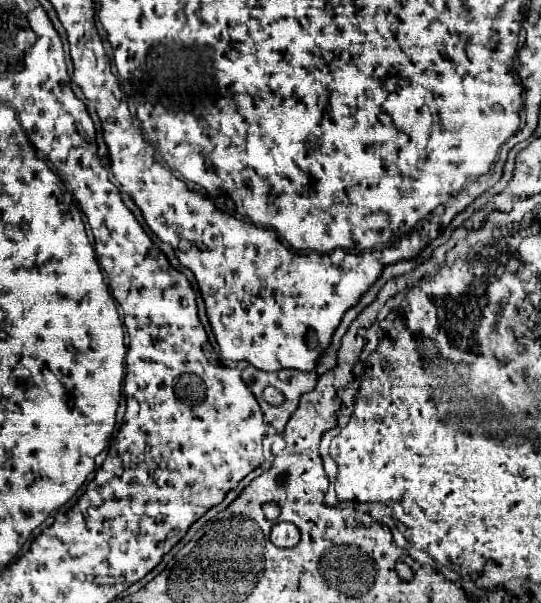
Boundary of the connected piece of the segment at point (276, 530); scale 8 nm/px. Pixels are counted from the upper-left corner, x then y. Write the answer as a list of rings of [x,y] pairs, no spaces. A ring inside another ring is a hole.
[[[277,522],[271,530],[271,542],[279,548],[293,548],[299,544],[299,528],[291,522]]]

